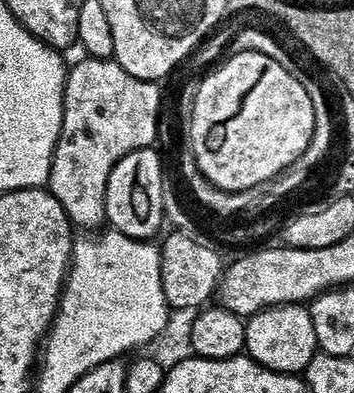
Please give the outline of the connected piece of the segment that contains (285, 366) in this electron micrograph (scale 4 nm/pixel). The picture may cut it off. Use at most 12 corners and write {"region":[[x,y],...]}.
{"region":[[302,304],[266,308],[246,326],[246,355],[299,376],[320,355]]}

